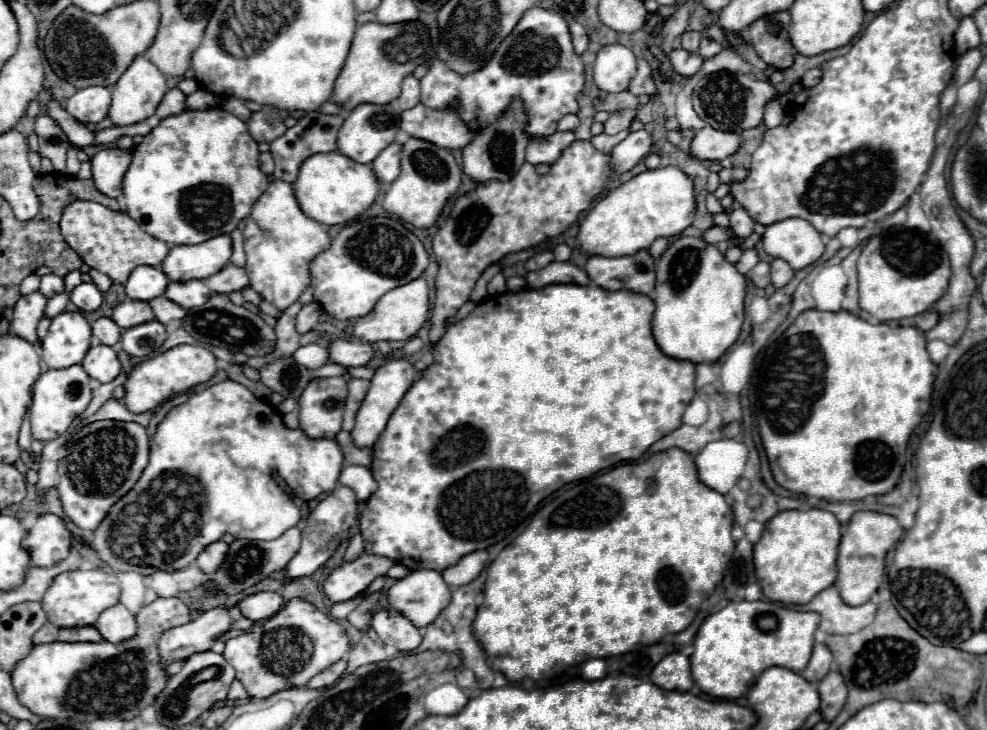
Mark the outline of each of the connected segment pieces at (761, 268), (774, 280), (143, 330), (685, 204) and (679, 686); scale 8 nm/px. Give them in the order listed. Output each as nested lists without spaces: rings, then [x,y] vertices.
[[[759,261],[759,263],[747,273],[747,277],[751,279],[751,283],[753,283],[755,287],[765,289],[765,287],[769,285],[769,263]]]
[[[775,259],[775,261],[771,263],[771,285],[773,285],[775,289],[785,287],[785,285],[793,279],[793,275],[795,275],[795,271],[793,271],[785,261]]]
[[[147,321],[127,329],[121,335],[121,347],[131,357],[149,357],[155,355],[155,351],[163,345],[165,337],[165,325],[161,325],[159,321]]]
[[[677,167],[643,171],[627,183],[609,191],[585,215],[579,225],[577,241],[585,257],[621,257],[649,249],[659,237],[677,237],[693,223],[695,197],[693,181]]]
[[[683,653],[665,655],[651,671],[651,681],[661,689],[689,691],[693,687],[693,677],[689,669],[689,657]]]

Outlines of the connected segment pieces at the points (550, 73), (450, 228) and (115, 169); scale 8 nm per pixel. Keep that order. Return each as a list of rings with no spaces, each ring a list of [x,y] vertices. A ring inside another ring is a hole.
[[[531,7],[525,11],[511,35],[503,39],[491,61],[477,73],[461,77],[443,61],[433,61],[431,69],[421,79],[421,103],[433,109],[443,109],[457,101],[465,123],[473,131],[479,131],[493,123],[507,109],[513,97],[521,97],[529,113],[529,135],[547,137],[557,131],[557,121],[563,115],[579,111],[577,95],[583,91],[583,83],[583,63],[573,51],[567,21],[547,9]]]
[[[575,141],[551,165],[551,171],[547,175],[539,175],[533,165],[525,163],[521,165],[513,181],[485,181],[485,185],[477,185],[473,191],[461,195],[453,203],[449,217],[433,237],[433,253],[439,265],[439,273],[435,277],[435,303],[429,319],[431,323],[429,341],[435,345],[445,335],[449,319],[455,317],[459,307],[471,299],[477,279],[491,263],[499,261],[507,253],[535,247],[541,241],[563,233],[579,217],[581,211],[587,211],[591,207],[591,201],[605,189],[607,181],[609,181],[609,155],[599,153],[589,141]]]
[[[119,147],[101,149],[91,159],[93,169],[93,181],[97,189],[107,197],[119,197],[121,195],[121,181],[131,163],[131,153],[123,151]]]

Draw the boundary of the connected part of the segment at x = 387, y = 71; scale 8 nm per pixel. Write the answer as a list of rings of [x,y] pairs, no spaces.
[[[421,21],[379,25],[359,25],[351,43],[347,61],[335,81],[333,101],[343,109],[351,111],[361,103],[387,105],[401,93],[401,81],[413,73],[413,69],[431,59],[431,39]]]

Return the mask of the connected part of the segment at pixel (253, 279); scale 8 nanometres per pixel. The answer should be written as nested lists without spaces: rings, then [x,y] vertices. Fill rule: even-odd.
[[[277,179],[269,183],[267,191],[253,205],[251,215],[245,219],[243,239],[247,255],[245,271],[249,275],[251,289],[255,289],[279,311],[285,311],[289,305],[293,305],[307,289],[309,263],[329,247],[325,227],[301,211],[293,195],[293,185]]]

